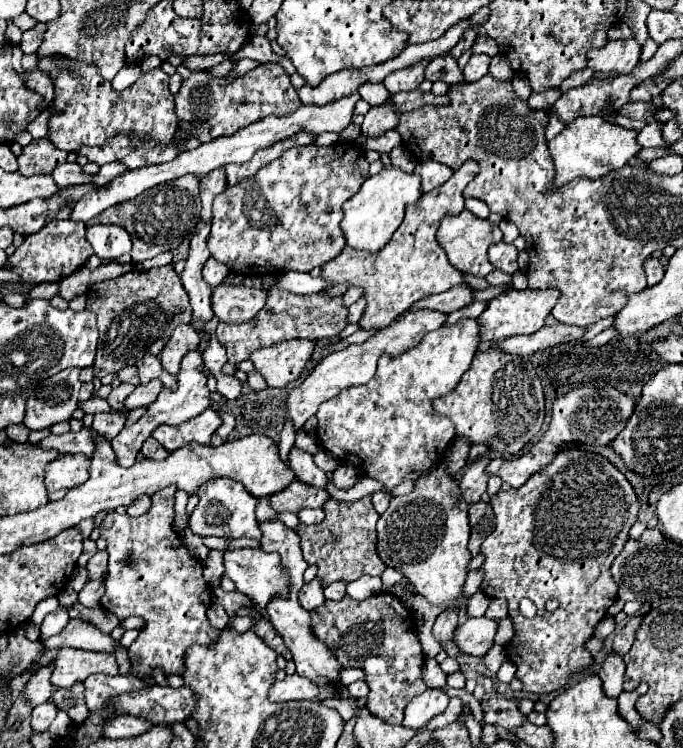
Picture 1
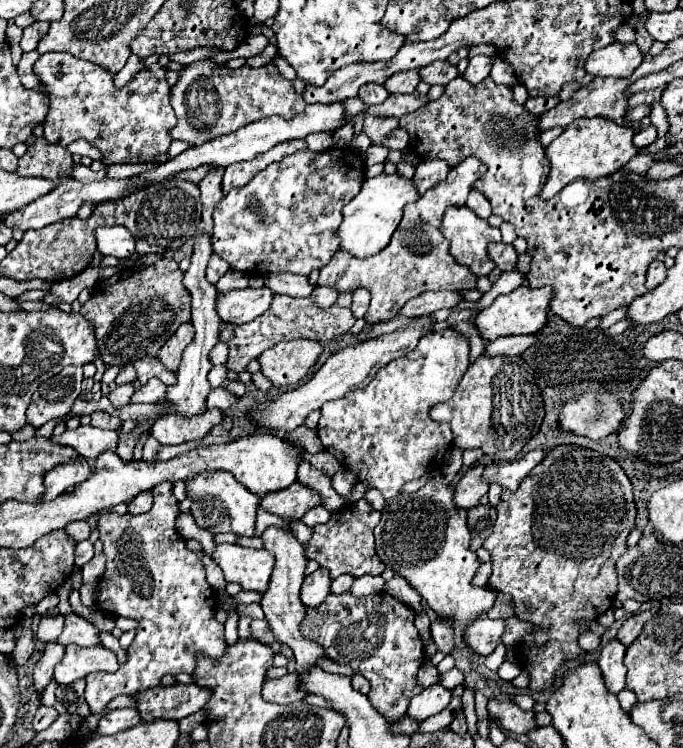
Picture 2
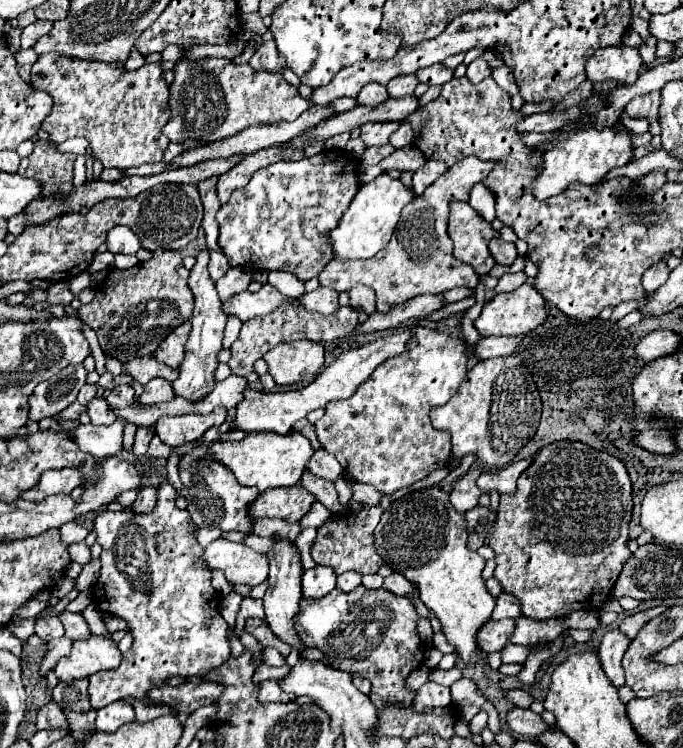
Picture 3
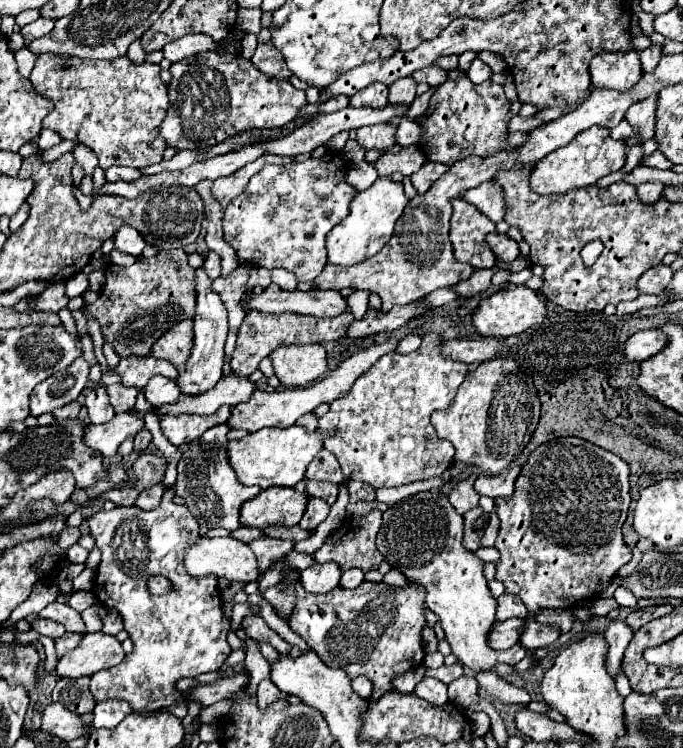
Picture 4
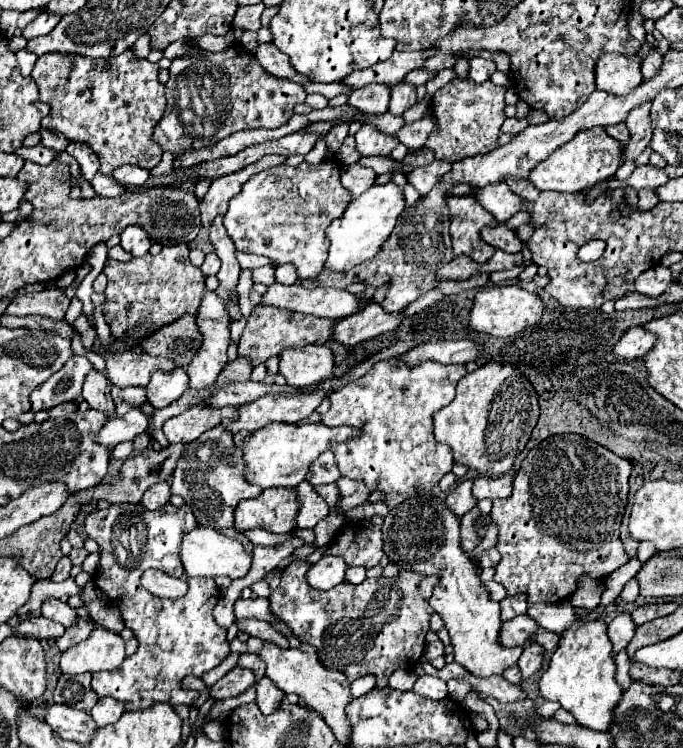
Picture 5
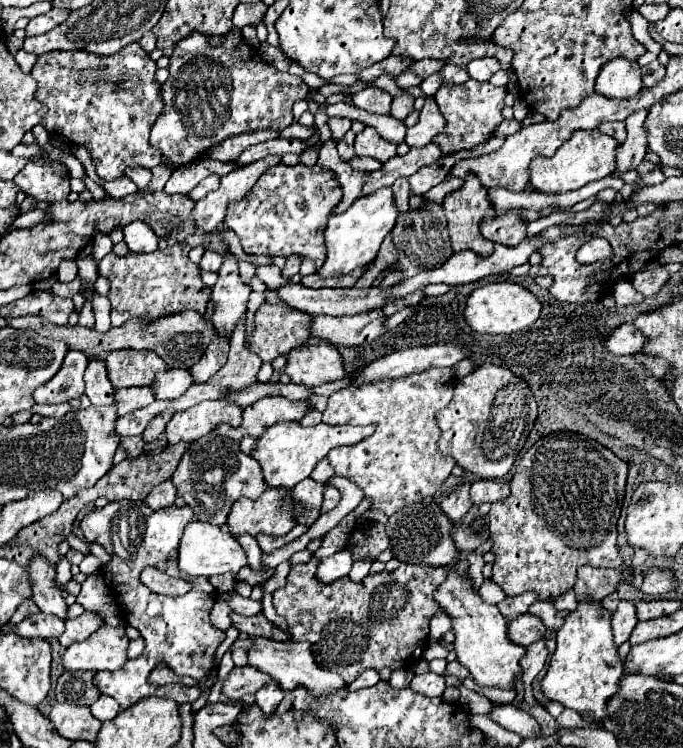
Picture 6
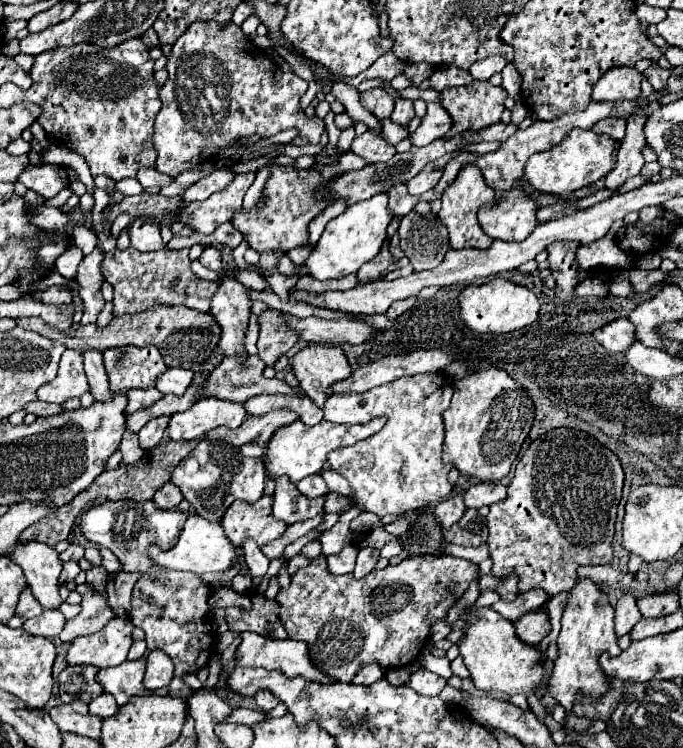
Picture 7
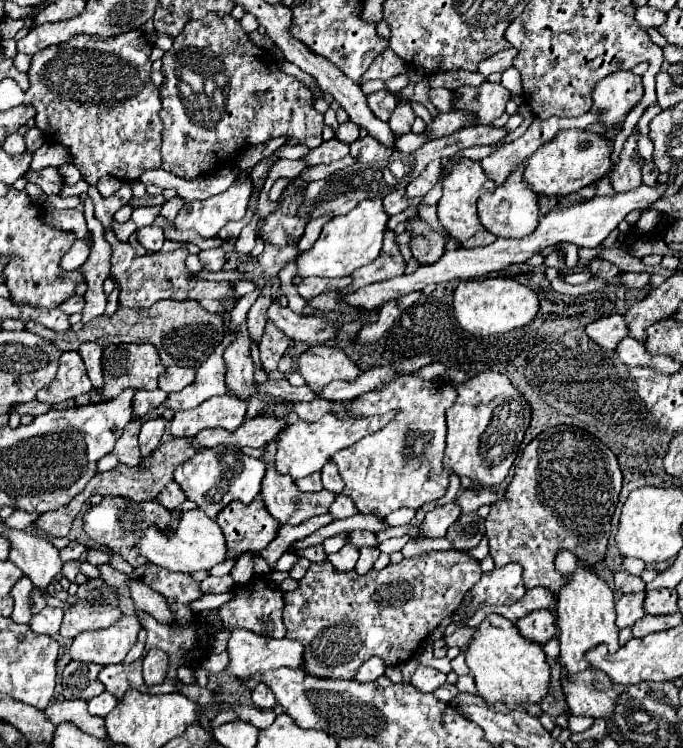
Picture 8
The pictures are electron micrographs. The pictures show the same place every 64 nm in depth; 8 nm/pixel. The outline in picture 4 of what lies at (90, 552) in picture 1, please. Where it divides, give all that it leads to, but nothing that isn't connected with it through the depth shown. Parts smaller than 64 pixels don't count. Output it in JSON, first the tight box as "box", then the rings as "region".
{"box":[66,544,88,564],"region":[[[74,544],[74,546],[70,546],[70,548],[68,548],[68,556],[66,556],[66,560],[68,560],[68,562],[84,564],[84,562],[86,562],[86,558],[88,558],[88,550],[84,550],[80,544]]]}

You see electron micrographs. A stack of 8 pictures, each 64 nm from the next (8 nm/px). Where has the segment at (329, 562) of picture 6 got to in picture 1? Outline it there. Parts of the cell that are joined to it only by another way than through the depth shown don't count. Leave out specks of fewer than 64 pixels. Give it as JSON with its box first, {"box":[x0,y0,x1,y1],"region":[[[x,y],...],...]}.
{"box":[298,576,324,612],"region":[[[318,576],[312,582],[306,582],[298,594],[298,600],[302,604],[302,608],[306,608],[308,612],[312,612],[314,608],[324,604],[324,586],[322,580],[318,580]]]}

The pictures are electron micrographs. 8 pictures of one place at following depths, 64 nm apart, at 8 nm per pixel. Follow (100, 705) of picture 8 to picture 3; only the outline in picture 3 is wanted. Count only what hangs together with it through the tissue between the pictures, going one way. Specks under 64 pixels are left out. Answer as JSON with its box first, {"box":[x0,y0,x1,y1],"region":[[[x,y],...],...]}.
{"box":[96,700,134,732],"region":[[[122,700],[108,704],[104,708],[98,708],[96,714],[98,714],[96,716],[96,730],[102,730],[102,732],[114,732],[122,724],[134,720],[134,708]]]}

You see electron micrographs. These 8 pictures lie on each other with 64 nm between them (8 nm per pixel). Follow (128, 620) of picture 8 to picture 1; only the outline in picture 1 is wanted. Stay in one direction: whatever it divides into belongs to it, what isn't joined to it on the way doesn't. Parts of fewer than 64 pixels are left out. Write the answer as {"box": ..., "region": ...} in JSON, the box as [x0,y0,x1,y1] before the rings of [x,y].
{"box":[50,648,119,688],"region":[[[62,648],[50,682],[58,688],[70,688],[74,682],[84,682],[90,674],[104,672],[115,676],[119,674],[116,658],[106,652],[88,652],[78,648]]]}

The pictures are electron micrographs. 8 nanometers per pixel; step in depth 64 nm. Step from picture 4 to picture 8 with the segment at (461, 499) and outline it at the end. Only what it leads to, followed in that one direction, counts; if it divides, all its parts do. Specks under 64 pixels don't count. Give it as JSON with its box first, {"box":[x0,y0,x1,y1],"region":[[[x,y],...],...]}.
{"box":[418,502,460,538],"region":[[[456,502],[428,512],[426,518],[418,526],[420,536],[422,538],[442,538],[446,534],[448,526],[458,520],[458,516],[460,516],[460,508]]]}

